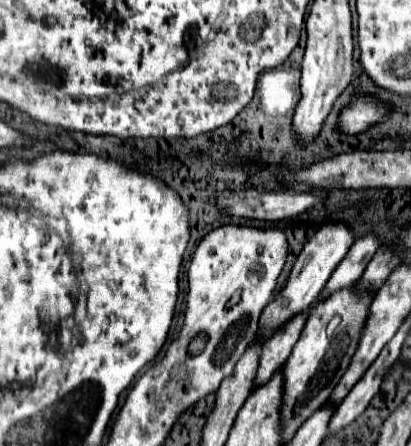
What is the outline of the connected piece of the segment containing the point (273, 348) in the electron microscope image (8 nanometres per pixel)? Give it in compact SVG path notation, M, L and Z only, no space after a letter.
M298 314L286 326L276 330L274 336L262 346L262 358L258 362L258 374L254 378L254 388L262 386L262 382L270 382L272 374L284 366L286 358L290 356L294 344L300 338L304 324L306 324L306 314Z

